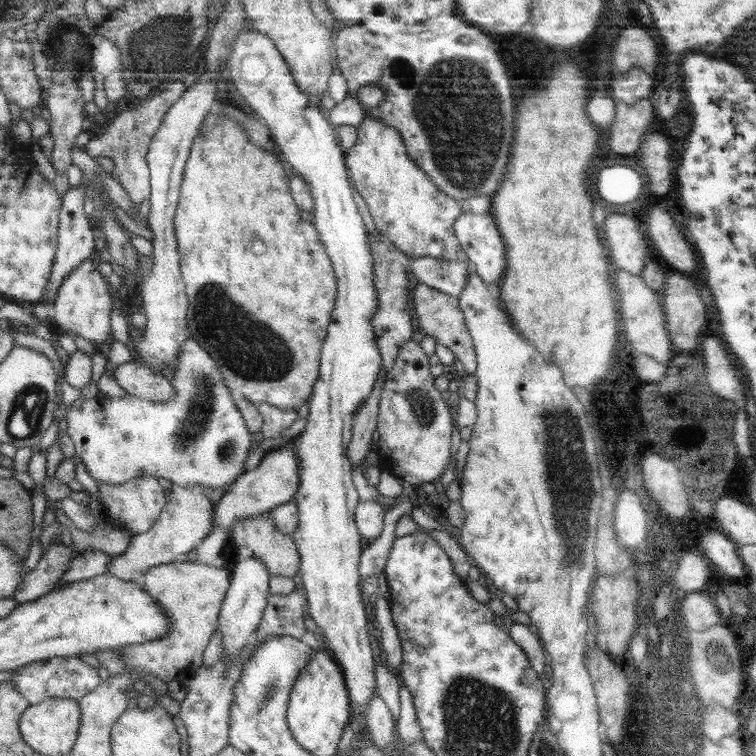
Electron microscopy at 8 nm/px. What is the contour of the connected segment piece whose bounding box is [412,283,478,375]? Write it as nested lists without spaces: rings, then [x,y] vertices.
[[[419,283],[413,289],[412,304],[422,330],[434,337],[436,343],[444,344],[449,350],[452,350],[456,354],[456,358],[464,364],[466,374],[475,374],[478,369],[476,346],[469,327],[466,325],[459,297],[445,294],[431,284]]]

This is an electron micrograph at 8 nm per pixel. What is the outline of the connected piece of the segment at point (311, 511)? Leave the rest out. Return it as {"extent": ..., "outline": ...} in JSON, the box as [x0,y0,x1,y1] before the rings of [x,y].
{"extent":[225,25,384,718],"outline":[[[248,25],[236,37],[231,57],[225,63],[230,71],[231,82],[244,102],[255,112],[255,118],[272,130],[278,144],[278,152],[281,153],[282,160],[289,165],[292,174],[302,176],[309,184],[315,200],[314,225],[332,258],[332,265],[336,271],[338,295],[332,312],[332,324],[329,325],[328,336],[322,349],[320,377],[310,398],[310,414],[306,420],[305,430],[289,441],[289,446],[297,451],[298,458],[301,459],[301,486],[291,500],[299,507],[300,521],[292,538],[301,557],[300,576],[303,580],[304,593],[307,594],[310,604],[310,618],[322,629],[327,639],[327,648],[344,671],[353,713],[364,718],[368,704],[375,695],[379,695],[379,686],[375,654],[369,640],[369,628],[367,628],[369,616],[367,616],[366,597],[362,591],[363,580],[360,573],[360,560],[366,544],[356,523],[356,510],[360,500],[357,488],[353,484],[353,468],[351,468],[348,447],[353,437],[355,415],[365,401],[372,396],[384,368],[384,358],[376,341],[376,330],[372,323],[372,318],[380,309],[374,273],[376,272],[374,254],[367,228],[363,224],[363,216],[353,198],[355,186],[349,174],[347,158],[343,156],[341,145],[336,139],[335,128],[326,111],[318,101],[300,89],[289,63],[285,61],[277,45],[266,34],[252,30]]]}

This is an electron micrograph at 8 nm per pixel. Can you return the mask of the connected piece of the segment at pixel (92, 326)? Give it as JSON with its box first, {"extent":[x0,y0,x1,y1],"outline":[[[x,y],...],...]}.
{"extent":[53,260,113,346],"outline":[[[87,260],[62,282],[56,304],[53,304],[54,320],[65,331],[80,335],[95,346],[105,344],[111,336],[113,297],[109,293],[108,280],[101,276],[95,260]]]}

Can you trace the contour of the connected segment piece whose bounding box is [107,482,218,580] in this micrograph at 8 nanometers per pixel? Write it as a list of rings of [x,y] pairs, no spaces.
[[[170,483],[172,491],[167,493],[168,504],[161,513],[160,520],[147,534],[134,535],[129,550],[125,554],[113,556],[107,573],[123,580],[137,580],[140,574],[146,574],[153,566],[189,558],[197,550],[197,546],[215,532],[214,510],[218,502],[205,497],[203,487],[183,487]]]

